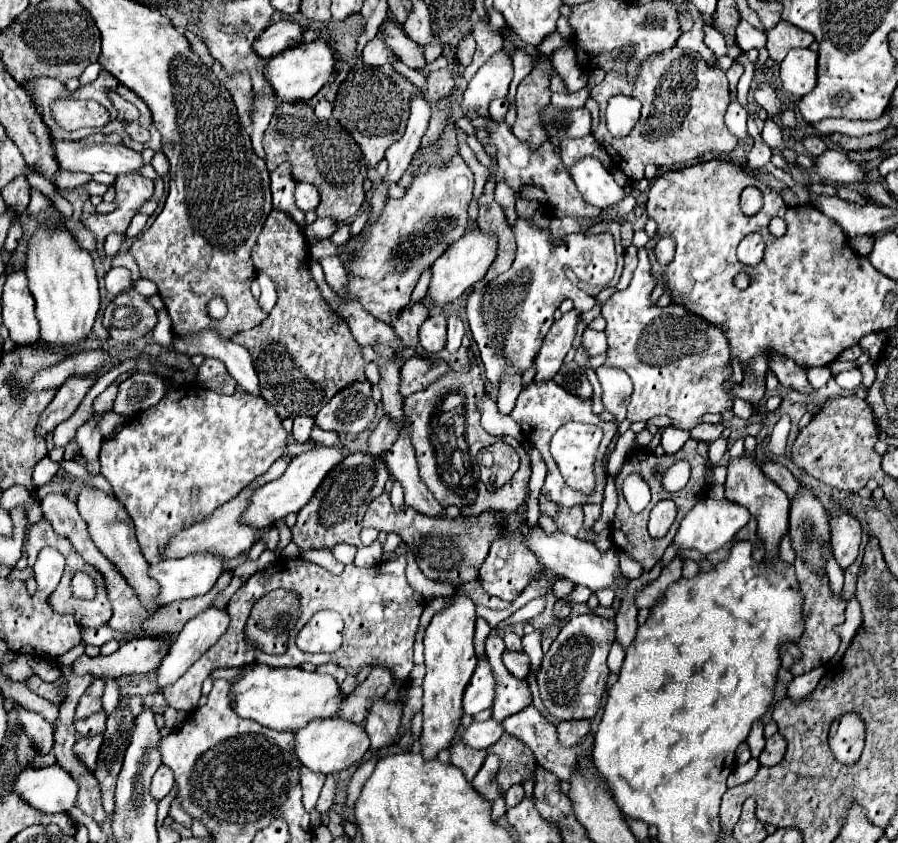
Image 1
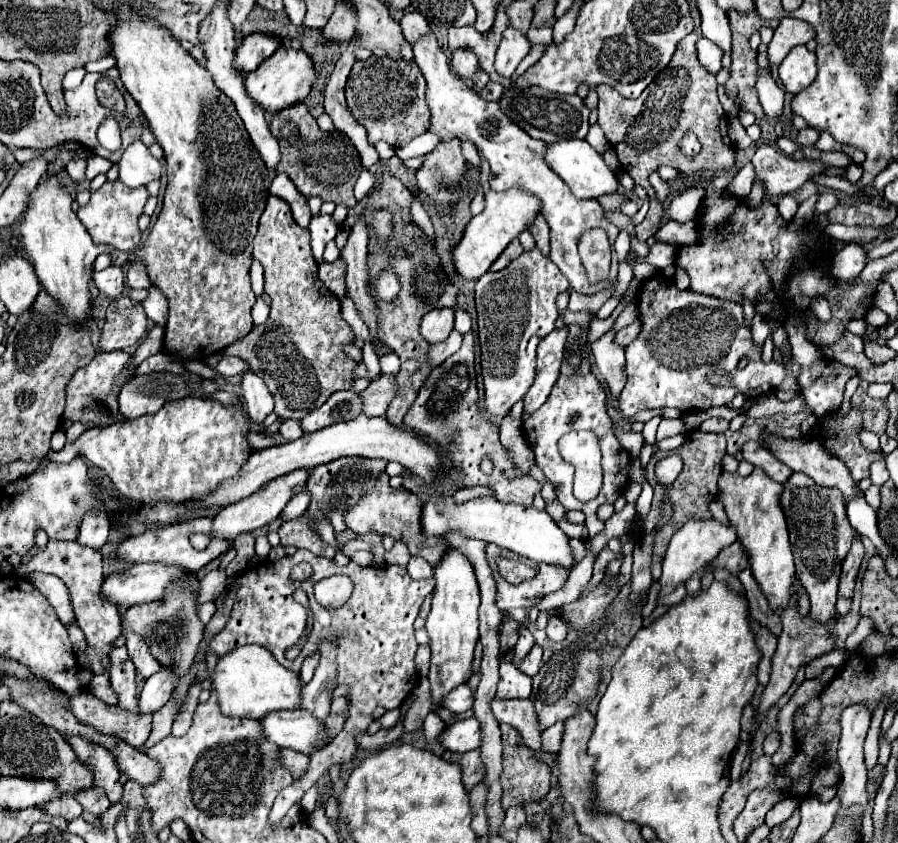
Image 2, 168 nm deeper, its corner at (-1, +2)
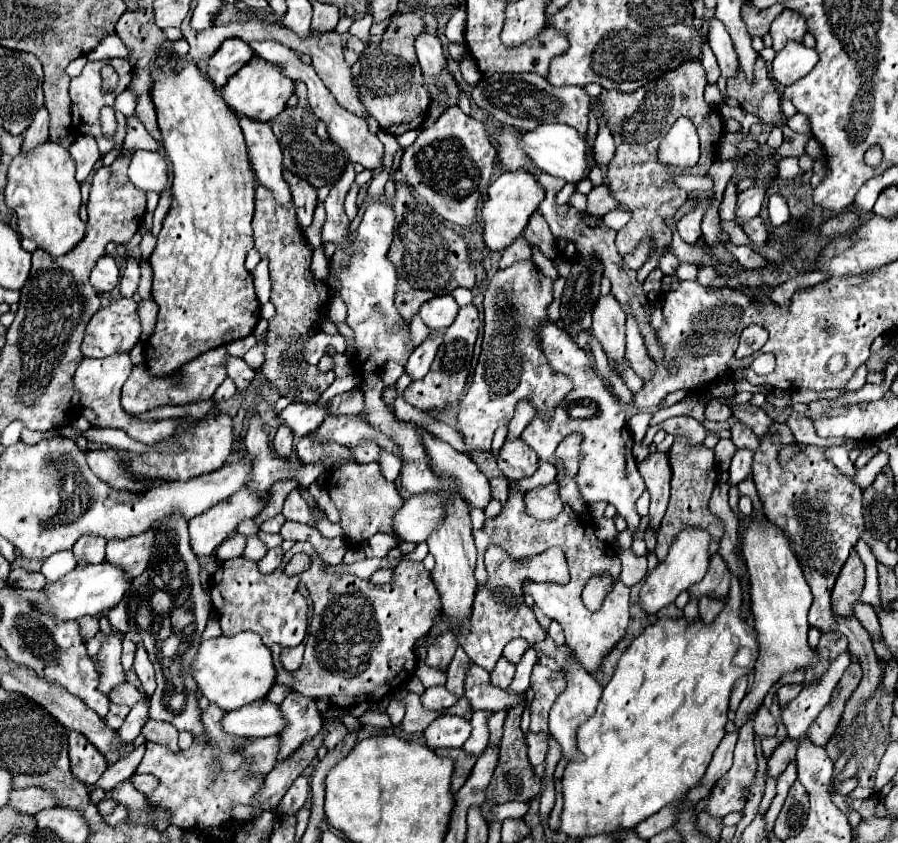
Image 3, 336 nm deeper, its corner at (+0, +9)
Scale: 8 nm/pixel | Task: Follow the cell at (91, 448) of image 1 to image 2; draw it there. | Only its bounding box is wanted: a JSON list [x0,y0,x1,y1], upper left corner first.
[78,514,110,550]

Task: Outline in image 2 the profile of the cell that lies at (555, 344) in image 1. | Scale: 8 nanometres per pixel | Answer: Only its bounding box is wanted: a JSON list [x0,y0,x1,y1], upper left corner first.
[524,328,568,414]

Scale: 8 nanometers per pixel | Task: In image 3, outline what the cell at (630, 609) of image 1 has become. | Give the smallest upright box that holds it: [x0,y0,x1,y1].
[637,453,671,533]

